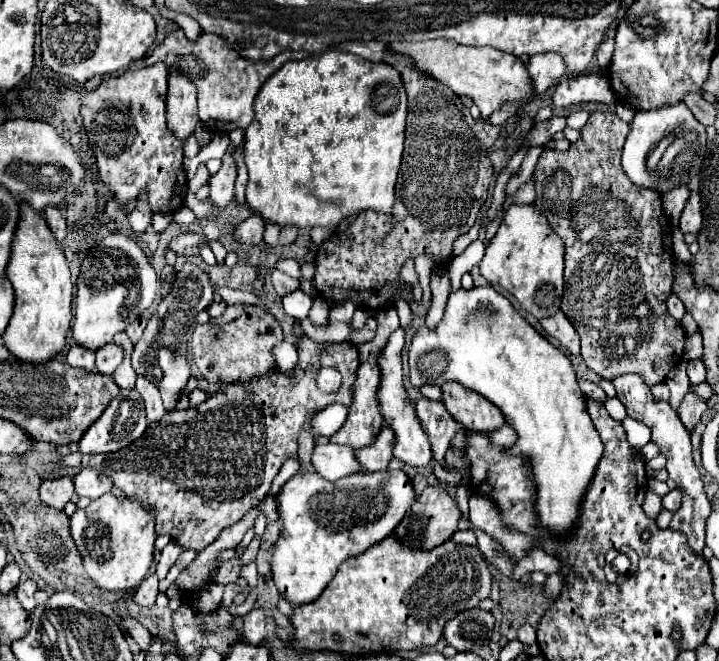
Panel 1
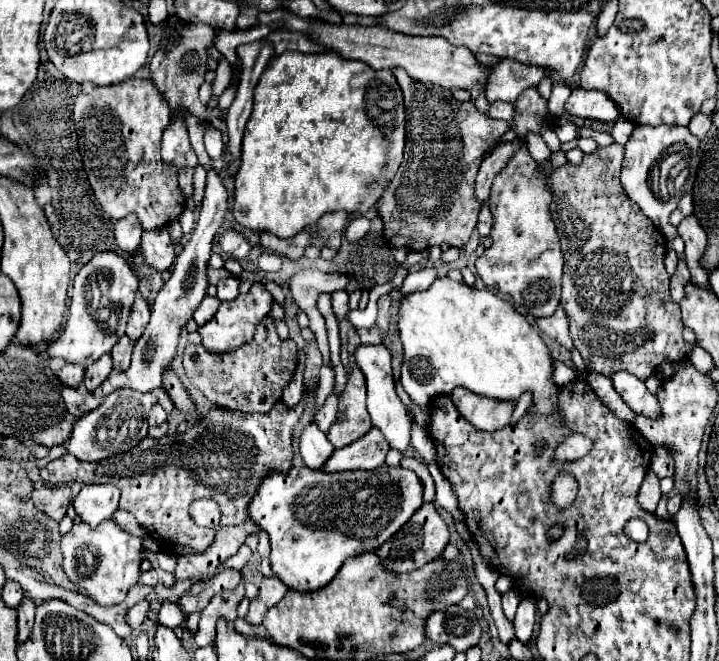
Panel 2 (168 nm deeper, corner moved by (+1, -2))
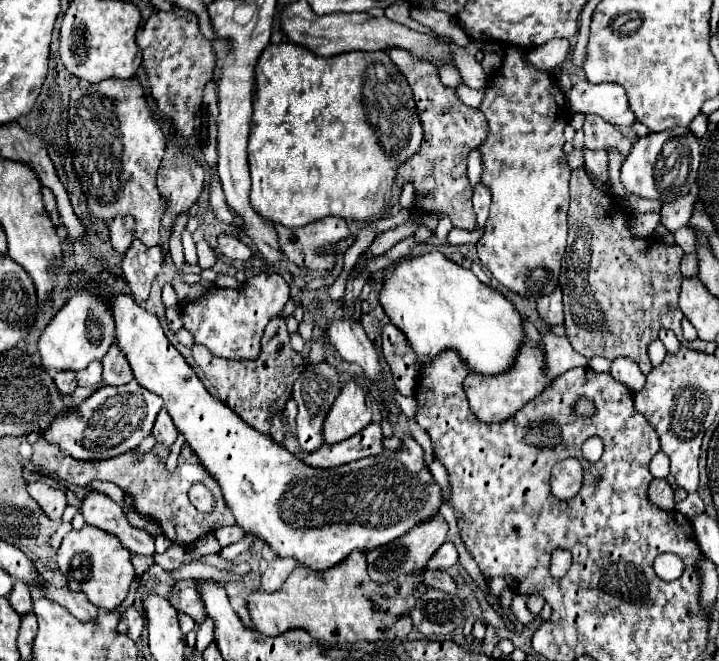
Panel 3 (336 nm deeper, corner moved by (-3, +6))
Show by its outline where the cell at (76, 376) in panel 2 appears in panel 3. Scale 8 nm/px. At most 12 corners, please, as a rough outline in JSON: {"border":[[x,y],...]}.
{"border":[[76,372],[54,376],[58,390],[72,394],[76,390]]}

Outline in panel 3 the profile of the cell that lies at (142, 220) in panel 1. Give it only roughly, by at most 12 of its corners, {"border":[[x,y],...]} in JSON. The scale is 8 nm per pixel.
{"border":[[132,216],[112,220],[110,240],[116,252],[124,254],[136,238]]}

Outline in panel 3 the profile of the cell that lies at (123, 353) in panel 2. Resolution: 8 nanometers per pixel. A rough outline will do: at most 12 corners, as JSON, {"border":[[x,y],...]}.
{"border":[[116,344],[102,358],[102,384],[132,380],[126,356]]}

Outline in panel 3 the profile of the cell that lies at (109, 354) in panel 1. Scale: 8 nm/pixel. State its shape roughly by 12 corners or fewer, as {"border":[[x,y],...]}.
{"border":[[100,362],[78,372],[78,386],[100,382]]}

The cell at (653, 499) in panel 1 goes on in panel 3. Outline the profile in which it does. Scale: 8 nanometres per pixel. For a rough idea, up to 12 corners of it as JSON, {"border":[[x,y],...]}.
{"border":[[652,480],[648,498],[662,510],[674,510],[674,490]]}

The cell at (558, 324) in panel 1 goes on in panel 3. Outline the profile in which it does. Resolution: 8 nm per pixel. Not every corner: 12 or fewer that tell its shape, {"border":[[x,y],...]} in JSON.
{"border":[[560,288],[538,300],[538,314],[550,326],[564,322]]}

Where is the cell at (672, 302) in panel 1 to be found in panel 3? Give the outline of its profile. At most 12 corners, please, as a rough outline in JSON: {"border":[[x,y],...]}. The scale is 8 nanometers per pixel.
{"border":[[686,254],[680,262],[684,278],[698,274],[696,254]]}

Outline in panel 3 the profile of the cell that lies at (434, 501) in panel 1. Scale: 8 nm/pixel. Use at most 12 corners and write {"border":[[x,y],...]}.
{"border":[[442,514],[366,552],[370,578],[424,570],[446,542]]}

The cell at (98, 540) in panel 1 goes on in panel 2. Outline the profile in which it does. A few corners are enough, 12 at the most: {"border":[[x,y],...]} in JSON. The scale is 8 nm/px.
{"border":[[116,522],[62,536],[66,576],[100,606],[140,576],[142,540]]}

